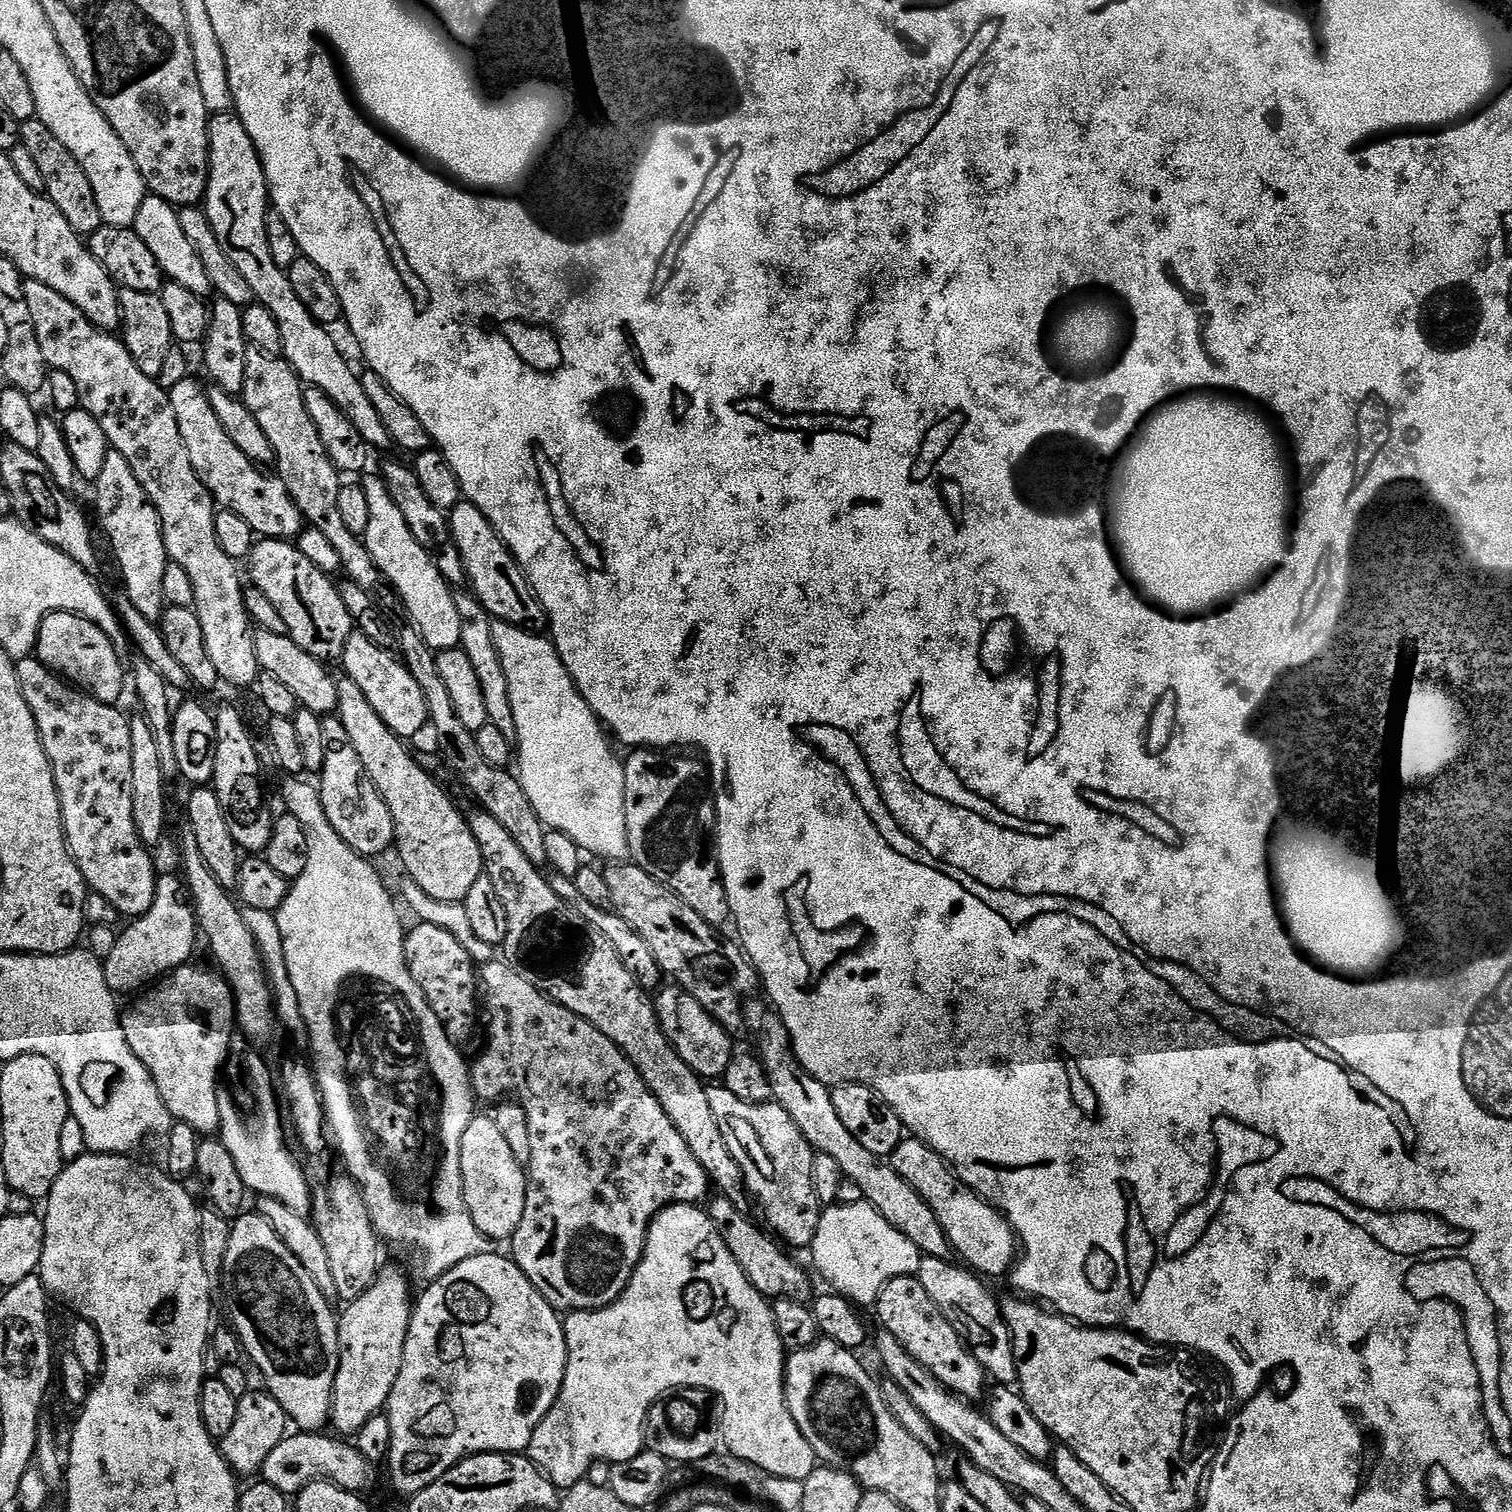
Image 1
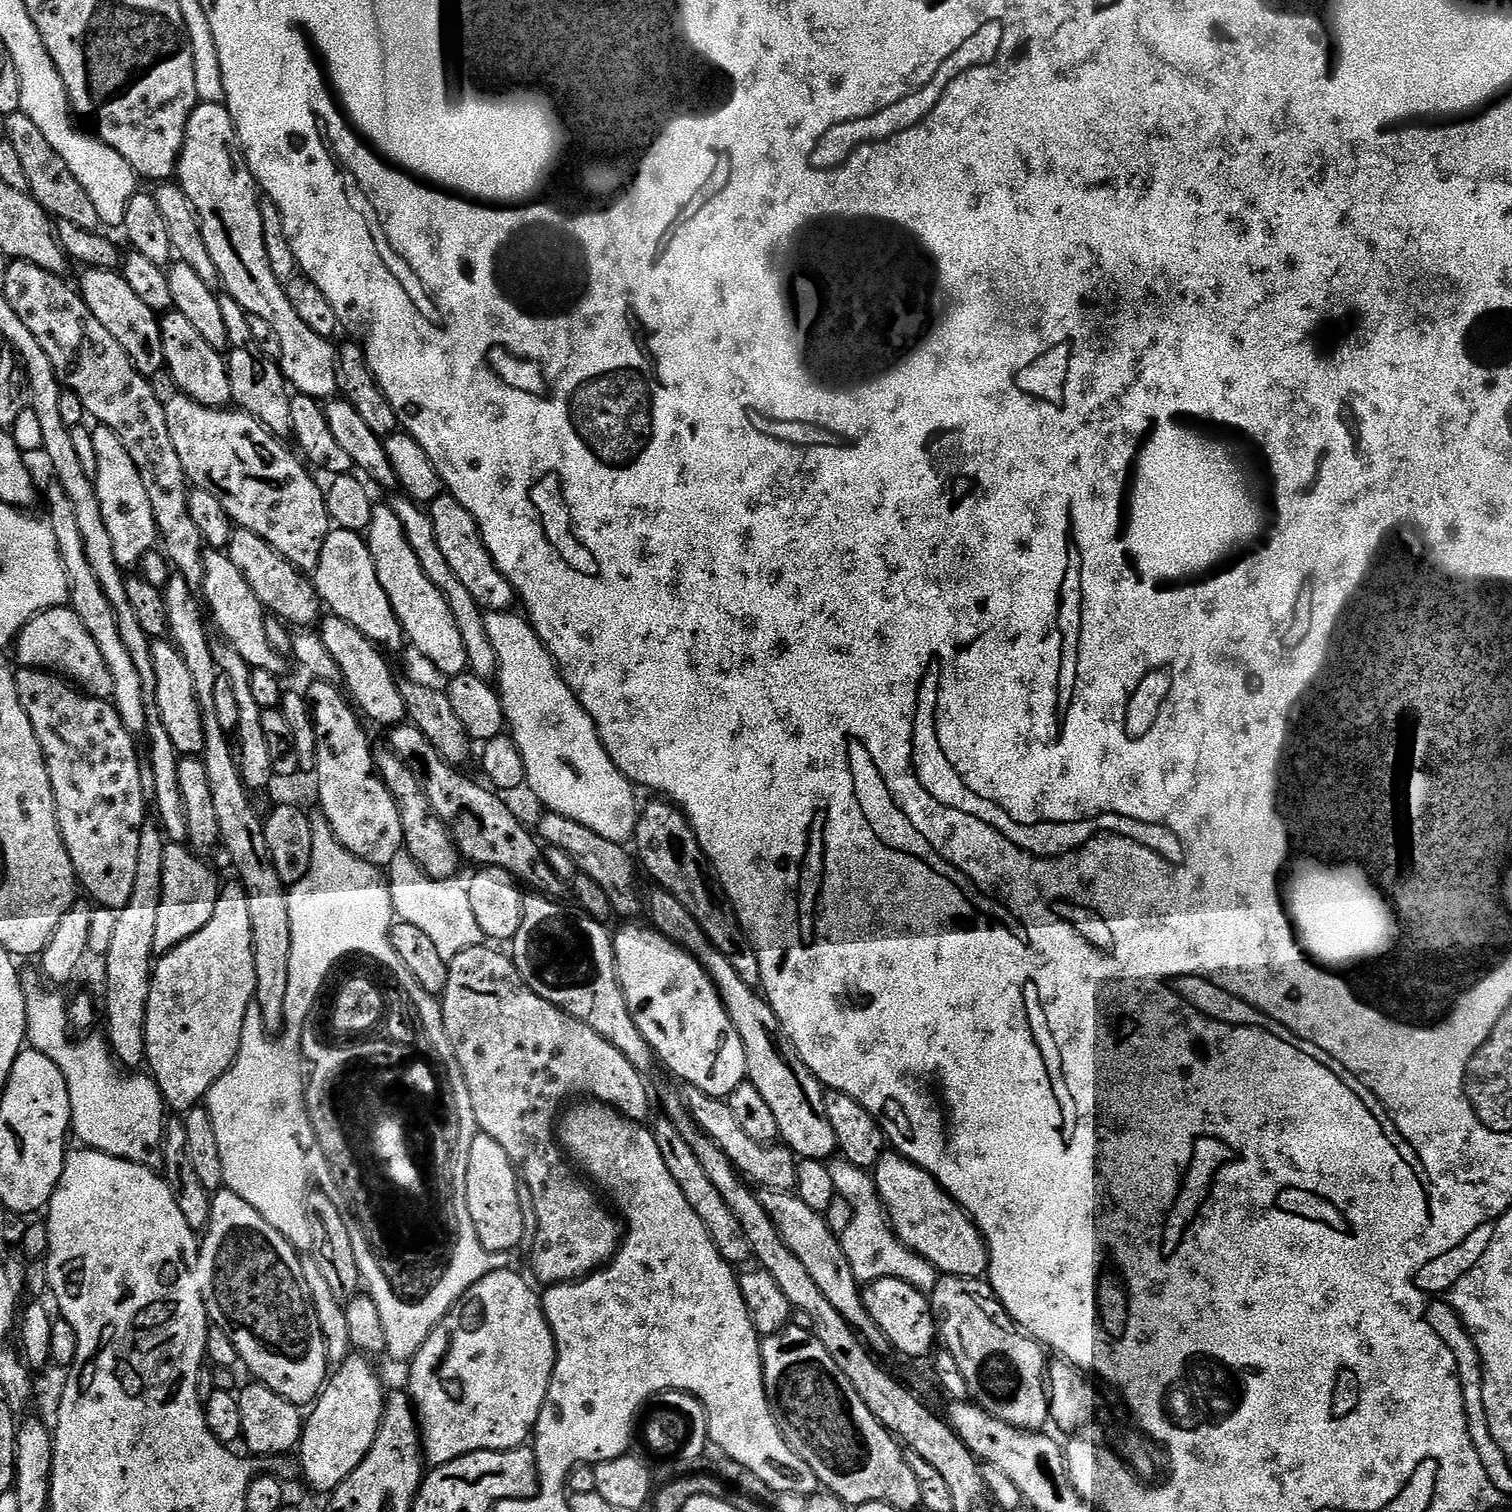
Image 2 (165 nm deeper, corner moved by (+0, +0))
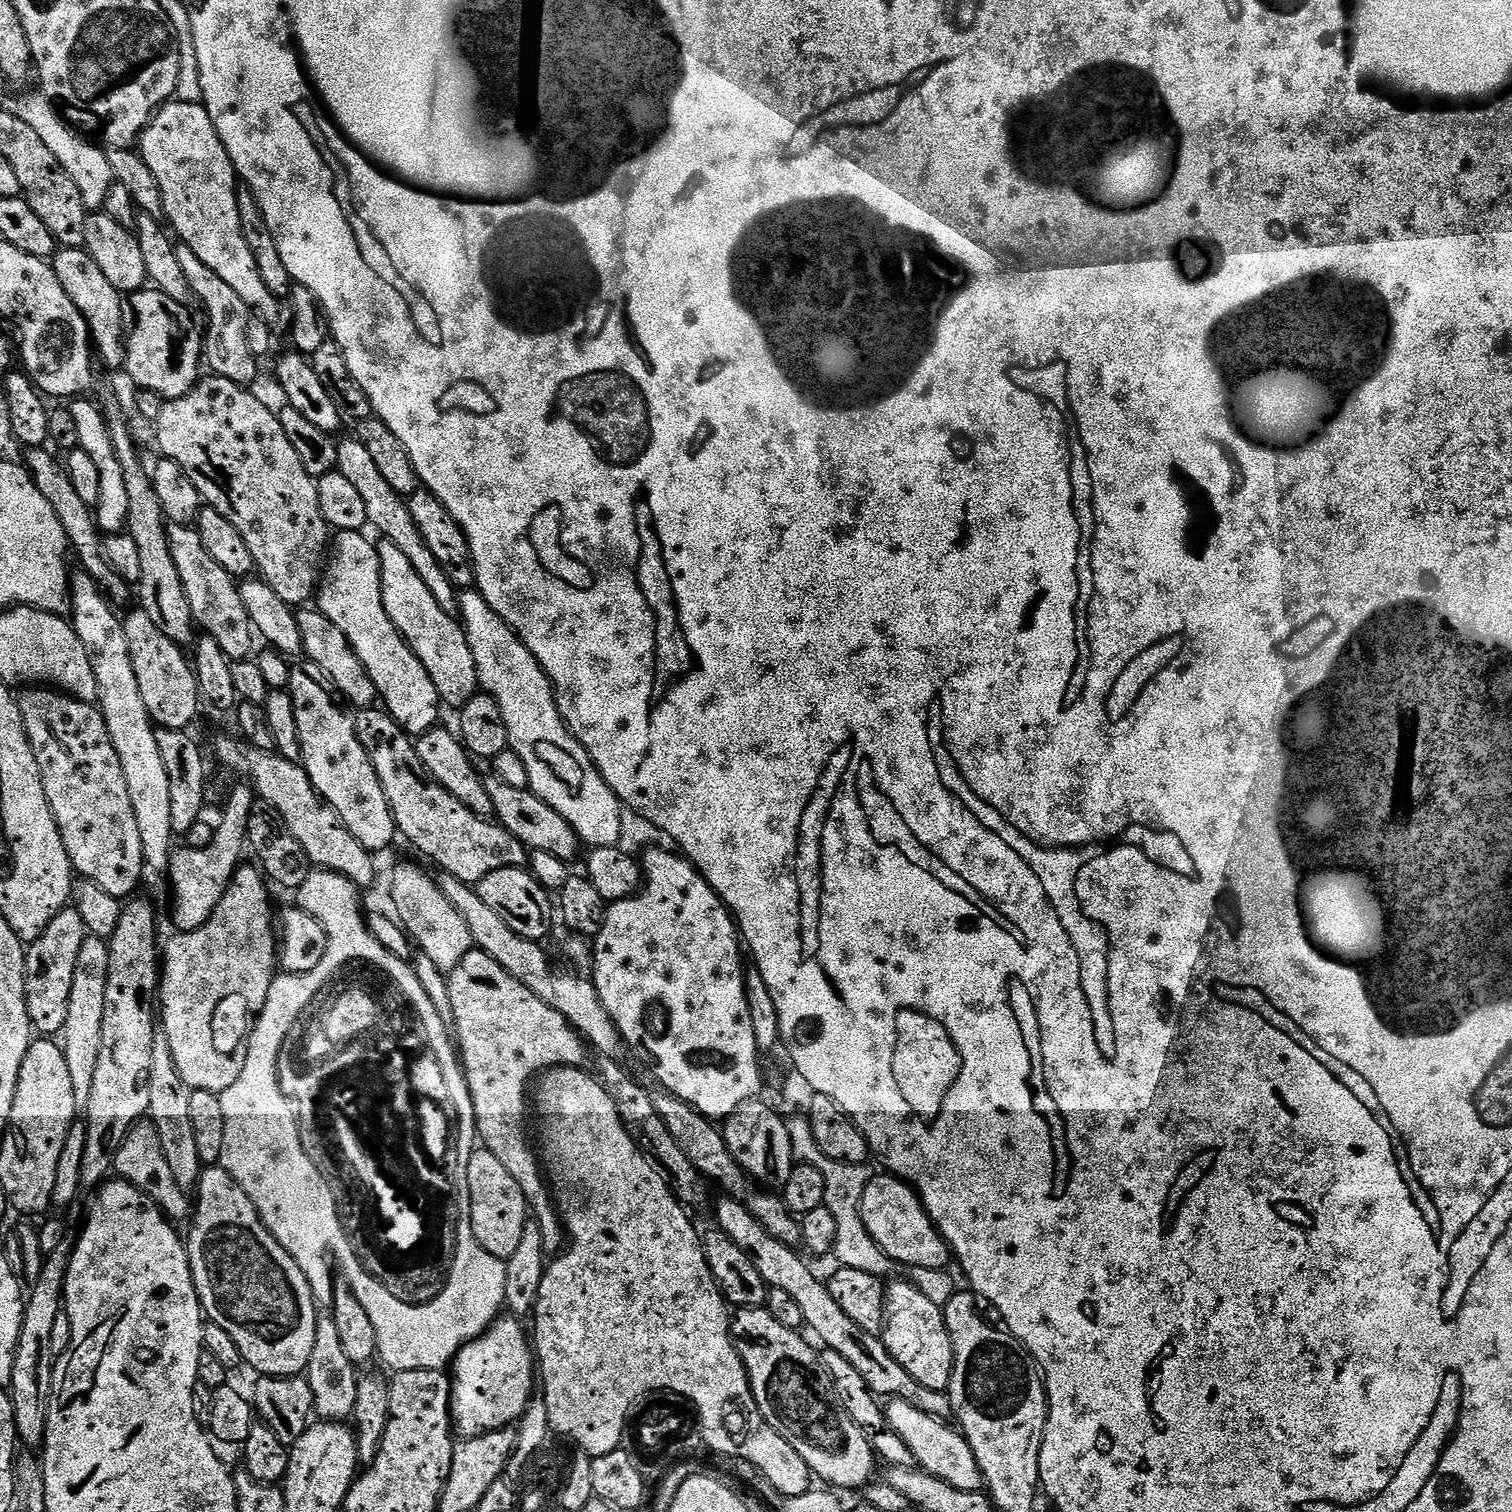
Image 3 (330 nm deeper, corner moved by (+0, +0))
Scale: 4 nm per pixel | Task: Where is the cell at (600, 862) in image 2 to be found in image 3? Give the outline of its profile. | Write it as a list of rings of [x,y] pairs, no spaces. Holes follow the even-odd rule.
[[[492,778],[486,784],[490,794],[490,802],[494,802],[494,816],[499,823],[504,825],[509,834],[525,849],[532,852],[553,852],[558,859],[572,862],[576,851],[582,848],[582,841],[572,827],[542,798],[538,798],[535,792],[528,788],[515,788],[506,786],[506,782]]]

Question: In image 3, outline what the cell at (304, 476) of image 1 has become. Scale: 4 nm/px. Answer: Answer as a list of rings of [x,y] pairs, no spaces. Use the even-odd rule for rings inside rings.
[[[182,242],[177,243],[175,245],[175,253],[182,274],[185,275],[186,282],[189,283],[191,295],[196,300],[200,299],[204,303],[205,310],[208,311],[208,332],[206,328],[202,336],[202,360],[206,365],[207,371],[222,378],[230,378],[230,382],[235,384],[252,386],[252,383],[256,380],[258,357],[250,352],[247,341],[247,324],[250,310],[246,306],[246,302],[242,302],[242,298],[238,298],[238,293],[227,282],[222,282],[222,278],[218,278],[218,274],[214,274],[214,270],[210,270],[210,266],[206,266],[202,262],[202,258],[198,258],[198,254],[194,254],[194,250],[190,250],[190,246],[186,246]]]

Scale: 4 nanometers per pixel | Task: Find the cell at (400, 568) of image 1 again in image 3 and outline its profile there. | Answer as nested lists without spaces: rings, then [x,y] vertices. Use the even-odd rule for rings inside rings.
[[[384,538],[379,541],[378,551],[380,589],[386,614],[392,619],[400,635],[407,640],[413,654],[424,664],[424,669],[428,671],[440,693],[441,701],[449,700],[455,706],[463,706],[478,692],[474,654],[470,650],[463,627],[449,613],[444,612],[442,606],[438,606],[434,594],[426,590],[426,582],[422,582],[418,570],[410,566],[410,558],[406,558],[406,554],[398,550],[398,546]]]

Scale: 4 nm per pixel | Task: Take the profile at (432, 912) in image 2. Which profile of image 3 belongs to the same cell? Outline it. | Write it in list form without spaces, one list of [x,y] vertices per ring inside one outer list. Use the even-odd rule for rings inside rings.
[[[400,864],[392,872],[392,896],[396,899],[394,916],[409,937],[418,945],[419,951],[428,956],[434,966],[451,970],[462,958],[473,951],[472,935],[458,910],[442,894],[439,883],[431,880],[420,868],[412,864]]]

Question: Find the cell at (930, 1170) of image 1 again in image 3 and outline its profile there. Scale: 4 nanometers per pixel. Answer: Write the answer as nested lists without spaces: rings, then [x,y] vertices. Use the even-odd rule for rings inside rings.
[[[883,1174],[873,1175],[868,1181],[860,1213],[868,1233],[878,1242],[878,1246],[897,1265],[908,1268],[945,1268],[950,1264],[950,1249],[936,1224],[924,1209],[924,1203],[915,1188],[899,1176]],[[949,1260],[949,1263],[948,1263]]]

